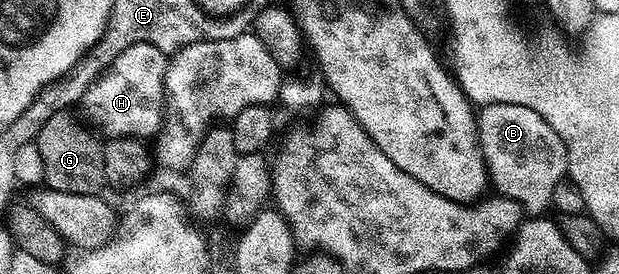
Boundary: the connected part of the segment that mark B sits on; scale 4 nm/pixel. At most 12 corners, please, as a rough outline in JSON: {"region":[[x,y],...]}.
{"region":[[524,105],[478,110],[490,182],[552,208],[567,142]]}

